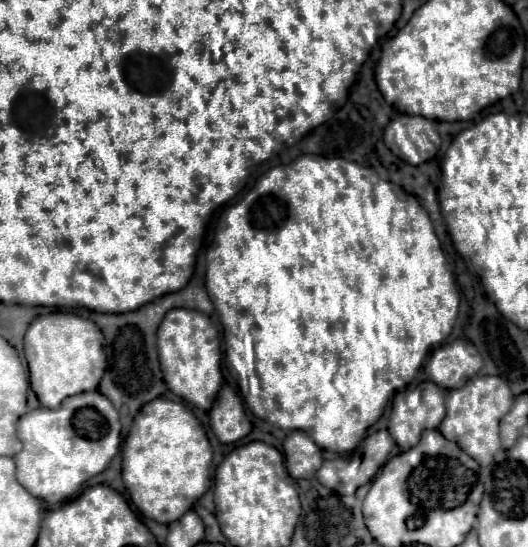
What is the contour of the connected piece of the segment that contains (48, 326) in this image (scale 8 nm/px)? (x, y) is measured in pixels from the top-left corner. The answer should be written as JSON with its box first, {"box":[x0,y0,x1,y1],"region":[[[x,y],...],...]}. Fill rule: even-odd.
{"box":[25,312,105,408],"region":[[[69,312],[37,316],[25,332],[25,358],[31,372],[31,388],[41,406],[57,408],[69,394],[95,390],[105,372],[103,334],[95,322]]]}

